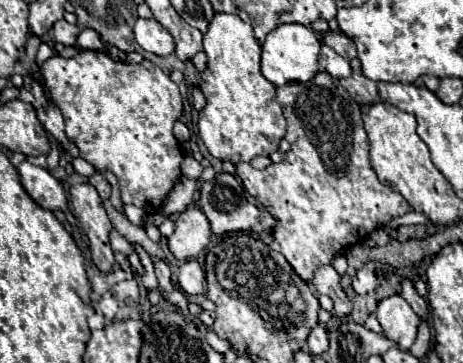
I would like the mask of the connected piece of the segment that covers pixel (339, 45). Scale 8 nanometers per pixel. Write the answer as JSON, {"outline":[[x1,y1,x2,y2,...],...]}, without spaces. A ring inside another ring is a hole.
{"outline":[[338,31,338,33,326,33,324,35,324,39,322,39,326,45,330,45,338,55,342,55,344,57,344,53,350,53,350,39,342,33,342,31]]}

